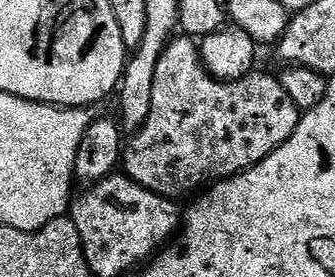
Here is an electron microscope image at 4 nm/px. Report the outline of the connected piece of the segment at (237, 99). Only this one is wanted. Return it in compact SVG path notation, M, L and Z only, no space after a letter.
M174 37L155 68L151 113L147 113L145 124L130 138L133 140L124 144L123 171L143 185L143 189L177 201L180 195L192 196L217 180L231 179L266 159L287 141L287 137L291 137L291 133L295 133L302 114L276 74L264 75L261 69L257 69L247 77L224 83L201 64L200 46L192 38Z

